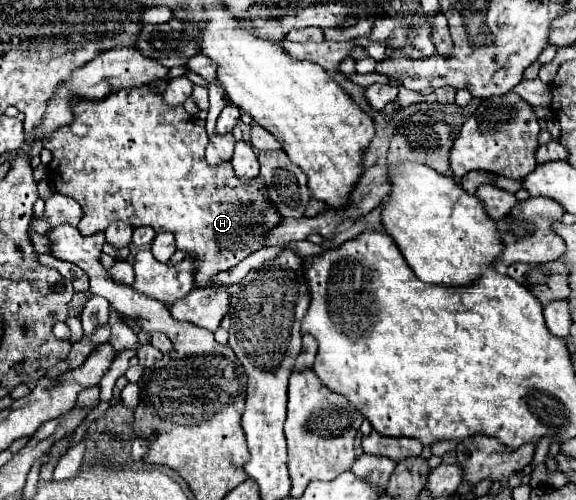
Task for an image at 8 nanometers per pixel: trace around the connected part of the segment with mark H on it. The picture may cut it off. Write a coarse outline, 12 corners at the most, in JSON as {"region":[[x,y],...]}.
{"region":[[162,93],[76,101],[44,137],[78,231],[170,231],[194,285],[282,221]]}

